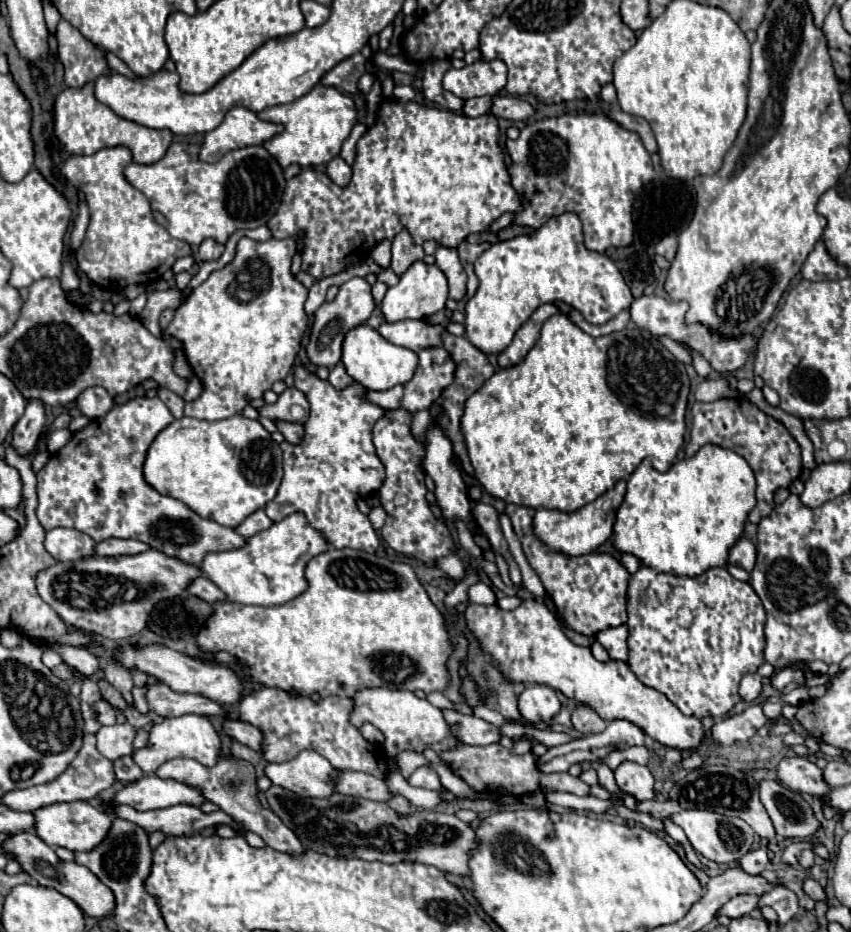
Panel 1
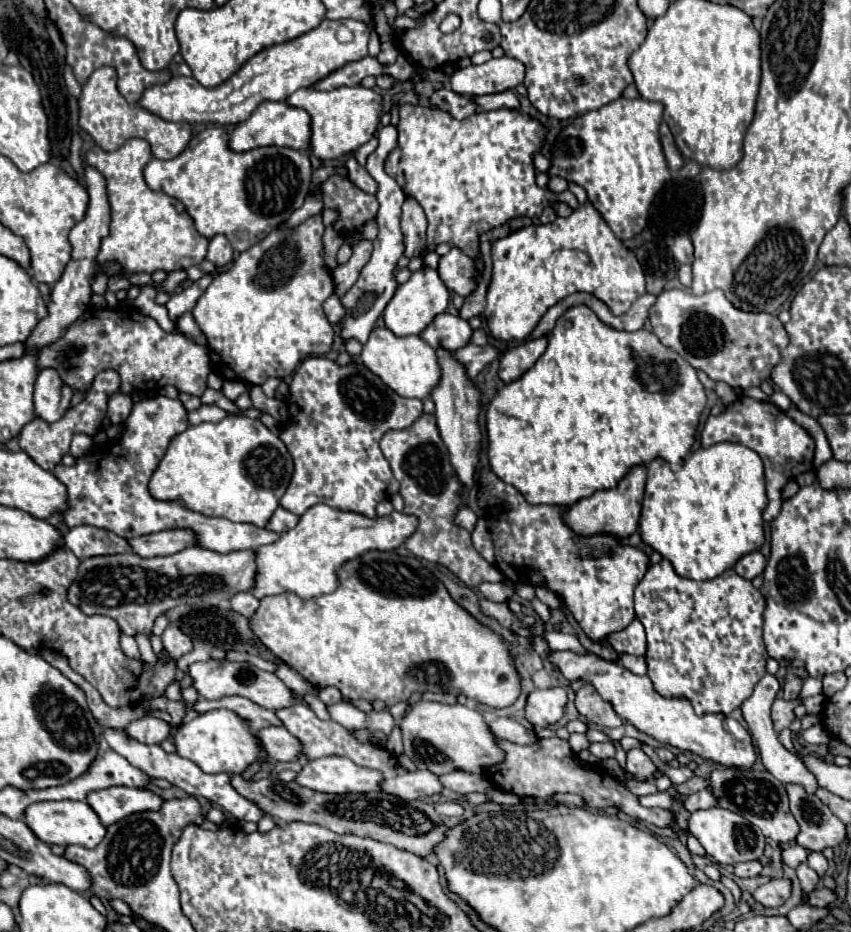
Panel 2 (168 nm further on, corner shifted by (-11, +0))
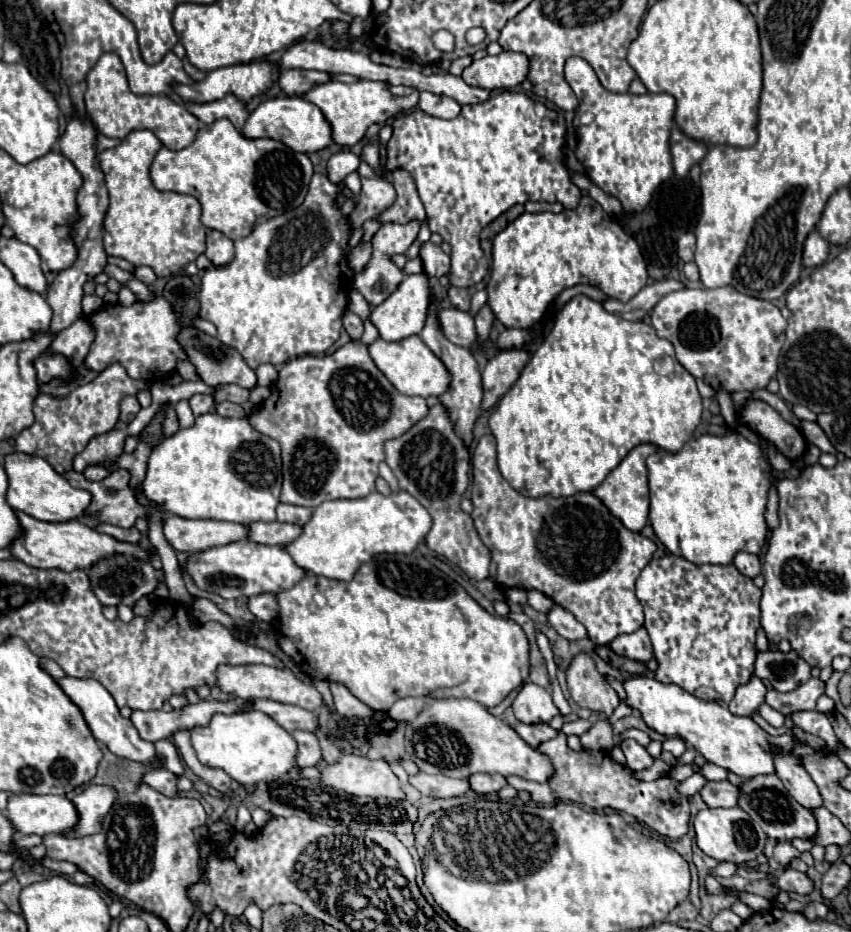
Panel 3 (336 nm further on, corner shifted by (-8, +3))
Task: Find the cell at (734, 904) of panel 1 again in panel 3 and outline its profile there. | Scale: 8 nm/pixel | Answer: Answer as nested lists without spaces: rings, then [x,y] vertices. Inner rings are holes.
[[[785,868],[783,874],[775,880],[775,886],[785,892],[797,892],[797,894],[809,894],[813,890],[813,882],[807,878],[807,874],[797,872],[793,868]]]

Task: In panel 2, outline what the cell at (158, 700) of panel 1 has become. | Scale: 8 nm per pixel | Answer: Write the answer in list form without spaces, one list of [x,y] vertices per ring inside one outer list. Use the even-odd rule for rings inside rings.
[[[224,697],[224,699],[218,699],[218,701],[208,701],[208,699],[198,699],[194,709],[198,713],[206,713],[206,711],[214,711],[214,709],[230,709],[230,711],[236,711],[240,717],[248,719],[252,723],[252,729],[254,731],[260,731],[264,727],[270,727],[270,725],[282,725],[282,721],[278,719],[278,715],[270,709],[264,709],[256,703],[252,703],[250,699],[244,699],[244,697]]]

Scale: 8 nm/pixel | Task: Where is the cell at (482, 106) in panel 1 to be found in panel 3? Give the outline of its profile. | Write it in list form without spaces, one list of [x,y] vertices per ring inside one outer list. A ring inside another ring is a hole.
[[[421,92],[421,98],[419,98],[419,108],[431,116],[437,116],[437,118],[457,118],[459,112],[461,112],[461,104],[455,102],[453,98],[449,96],[437,96],[437,94],[431,94],[431,92]]]

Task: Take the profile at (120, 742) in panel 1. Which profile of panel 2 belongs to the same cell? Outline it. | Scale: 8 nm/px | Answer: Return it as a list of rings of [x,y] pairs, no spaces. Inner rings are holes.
[[[142,717],[138,721],[132,721],[126,727],[128,735],[132,735],[132,739],[146,743],[146,745],[154,745],[154,743],[162,743],[164,739],[168,739],[170,735],[170,725],[158,717]]]

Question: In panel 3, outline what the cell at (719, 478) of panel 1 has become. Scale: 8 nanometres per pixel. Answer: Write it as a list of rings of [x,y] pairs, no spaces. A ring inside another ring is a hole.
[[[731,432],[729,436],[701,436],[697,440],[689,440],[681,452],[669,454],[659,450],[647,458],[649,470],[649,522],[663,542],[663,546],[691,564],[719,564],[727,566],[733,562],[737,552],[753,552],[759,554],[767,540],[767,524],[763,518],[767,492],[771,480],[779,480],[779,472],[771,472],[767,458],[761,448],[749,442],[739,432]]]

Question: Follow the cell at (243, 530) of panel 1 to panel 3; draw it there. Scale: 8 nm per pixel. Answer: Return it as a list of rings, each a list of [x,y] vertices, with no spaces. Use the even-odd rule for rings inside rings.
[[[279,504],[277,506],[277,520],[287,522],[287,524],[297,524],[303,526],[311,518],[311,508],[303,506],[291,506],[291,504]]]

